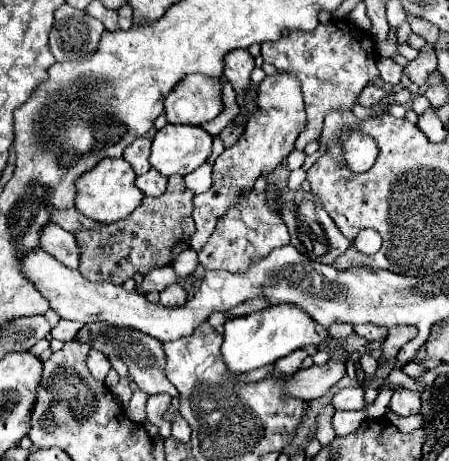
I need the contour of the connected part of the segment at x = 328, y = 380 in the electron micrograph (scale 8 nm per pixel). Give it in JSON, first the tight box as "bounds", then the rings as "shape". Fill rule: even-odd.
{"bounds":[284,360,346,402],"shape":[[[330,360],[324,366],[312,366],[292,374],[284,386],[284,392],[288,396],[310,402],[314,398],[324,396],[344,374],[346,374],[346,364],[340,360]]]}

